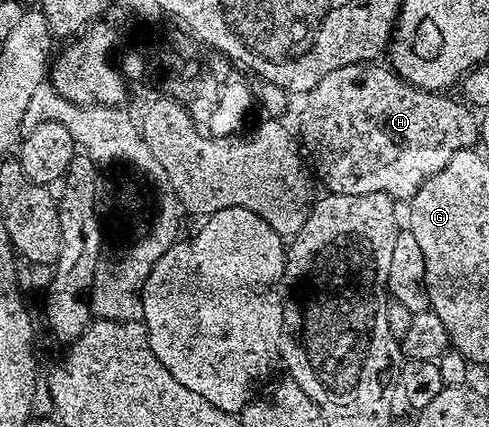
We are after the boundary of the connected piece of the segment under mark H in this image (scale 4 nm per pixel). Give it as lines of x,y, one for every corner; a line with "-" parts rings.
352,63
351,65
341,66
339,69
335,69
334,72
326,75
326,77
323,77
323,81
319,81
315,85
315,89
306,92
302,100
304,103
299,117
299,139
316,180
321,185
323,183
328,188
327,191
330,194
362,196
363,193
383,192
387,193
395,201
401,201
401,199
402,201
408,201
412,199
425,182
450,163
450,159
455,152
468,150
472,146
469,139
470,108
464,102
458,101
459,103
457,103
447,98
446,94
440,92
425,91
406,82
388,66
385,67
379,66
379,63

